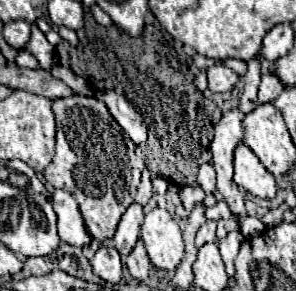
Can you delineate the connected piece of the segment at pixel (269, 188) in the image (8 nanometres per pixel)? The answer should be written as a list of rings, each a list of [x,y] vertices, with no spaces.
[[[240,143],[234,149],[234,181],[244,191],[258,197],[274,197],[276,195],[276,179],[274,175],[260,163],[254,151]]]

